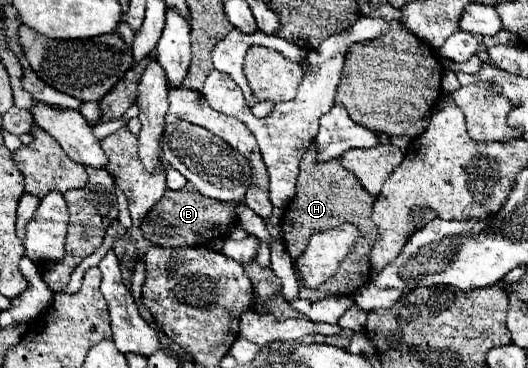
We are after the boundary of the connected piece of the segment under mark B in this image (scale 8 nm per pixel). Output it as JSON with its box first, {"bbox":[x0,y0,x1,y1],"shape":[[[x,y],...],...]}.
{"bbox":[140,188,236,248],"shape":[[[192,188],[182,190],[167,189],[161,200],[154,206],[152,212],[148,212],[140,224],[140,230],[144,238],[148,238],[152,244],[164,246],[164,248],[176,248],[176,246],[204,246],[210,248],[218,240],[226,240],[230,226],[236,220],[234,202],[218,202],[214,198],[206,198],[200,192]]]}

